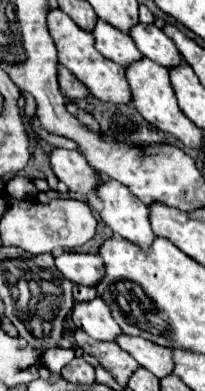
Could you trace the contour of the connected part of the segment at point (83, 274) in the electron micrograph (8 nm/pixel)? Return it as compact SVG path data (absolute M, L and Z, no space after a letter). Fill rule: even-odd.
M74 250L62 252L56 256L56 268L64 278L84 286L96 286L104 276L104 264L98 254L84 254Z

